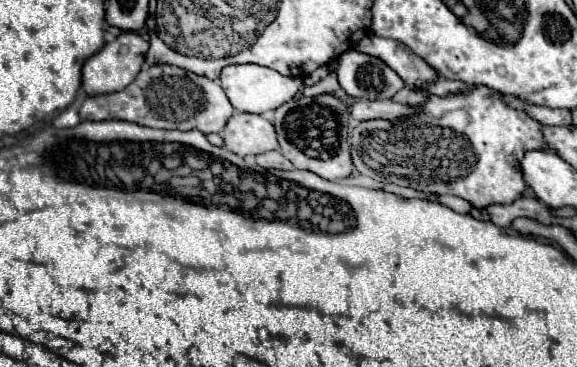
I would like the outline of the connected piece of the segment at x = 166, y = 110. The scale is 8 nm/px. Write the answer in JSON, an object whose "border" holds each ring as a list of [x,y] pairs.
{"border":[[[149,66],[123,90],[113,94],[85,96],[79,108],[81,120],[129,120],[151,128],[177,128],[177,130],[201,130],[203,134],[221,132],[235,108],[227,100],[219,82],[191,74],[177,66]]]}

